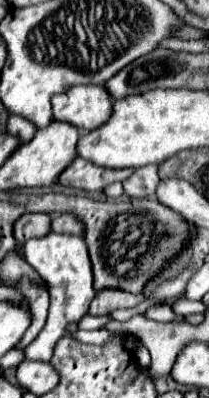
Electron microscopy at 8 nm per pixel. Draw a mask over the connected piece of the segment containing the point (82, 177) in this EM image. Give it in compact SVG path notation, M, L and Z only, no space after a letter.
M75 159L57 179L59 185L71 185L83 191L103 191L109 183L115 181L123 181L127 179L127 175L131 175L131 169L119 169L119 171L111 171L111 169L101 169L95 167L93 163L87 163L85 159Z

